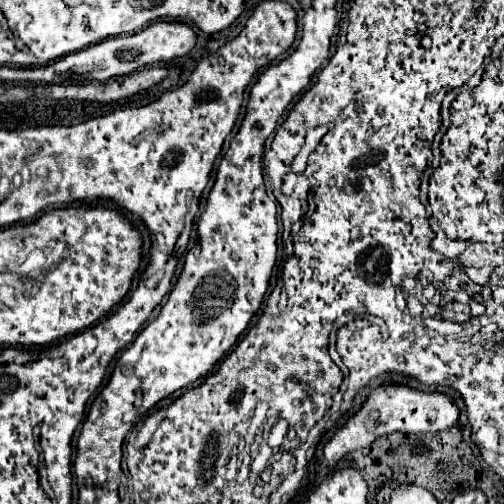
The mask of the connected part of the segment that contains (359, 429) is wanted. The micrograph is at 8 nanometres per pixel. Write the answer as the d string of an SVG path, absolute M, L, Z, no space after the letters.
M385 383L381 387L371 389L369 397L361 405L361 409L349 417L341 429L335 431L335 435L325 443L325 457L331 467L335 467L339 461L347 457L349 451L355 451L359 447L371 445L375 439L389 435L393 431L403 433L435 433L445 431L447 427L453 427L459 419L459 409L453 403L453 397L441 391L421 391L409 385L401 383Z

